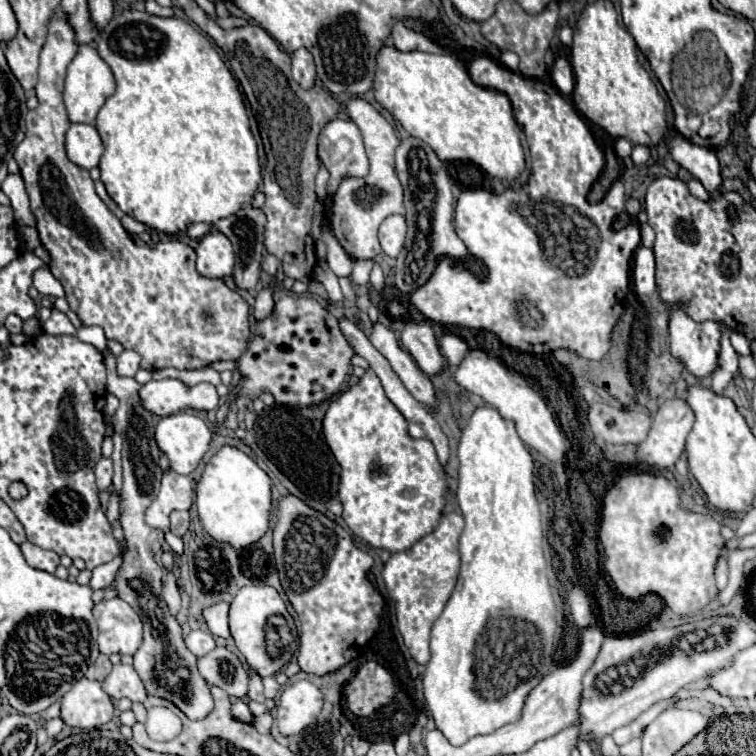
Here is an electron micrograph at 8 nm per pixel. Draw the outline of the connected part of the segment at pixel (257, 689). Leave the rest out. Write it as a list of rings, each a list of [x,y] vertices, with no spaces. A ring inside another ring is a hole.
[[[255,672],[252,673],[249,679],[247,697],[249,697],[251,701],[259,701],[259,703],[265,701],[265,697],[263,697],[262,678]]]

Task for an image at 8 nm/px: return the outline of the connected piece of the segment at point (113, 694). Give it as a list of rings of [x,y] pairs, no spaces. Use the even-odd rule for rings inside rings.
[[[123,663],[113,665],[113,671],[103,681],[103,689],[113,701],[119,701],[121,697],[127,697],[131,701],[143,701],[147,695],[135,669],[131,665],[123,665]]]

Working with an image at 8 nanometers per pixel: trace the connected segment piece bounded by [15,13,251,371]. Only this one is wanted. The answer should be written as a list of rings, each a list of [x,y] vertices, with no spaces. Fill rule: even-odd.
[[[55,15],[49,23],[47,43],[41,49],[39,81],[35,87],[39,105],[27,113],[27,133],[15,149],[15,161],[25,181],[41,245],[51,255],[51,273],[61,281],[65,289],[65,299],[71,311],[77,313],[81,323],[99,325],[103,327],[107,339],[119,341],[123,349],[137,351],[141,355],[141,369],[203,369],[215,361],[239,359],[251,339],[249,303],[235,289],[229,289],[223,281],[199,275],[195,269],[195,251],[187,243],[173,239],[161,241],[155,247],[135,245],[131,235],[123,229],[121,221],[95,193],[89,171],[77,167],[71,159],[67,159],[65,133],[71,123],[69,115],[65,115],[65,105],[61,103],[61,87],[67,65],[77,53],[73,37],[73,29],[69,27],[65,15]]]

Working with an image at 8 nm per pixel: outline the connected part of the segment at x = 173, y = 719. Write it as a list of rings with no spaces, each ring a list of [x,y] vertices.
[[[153,707],[147,711],[147,733],[155,741],[169,741],[181,733],[181,721],[165,707]]]

